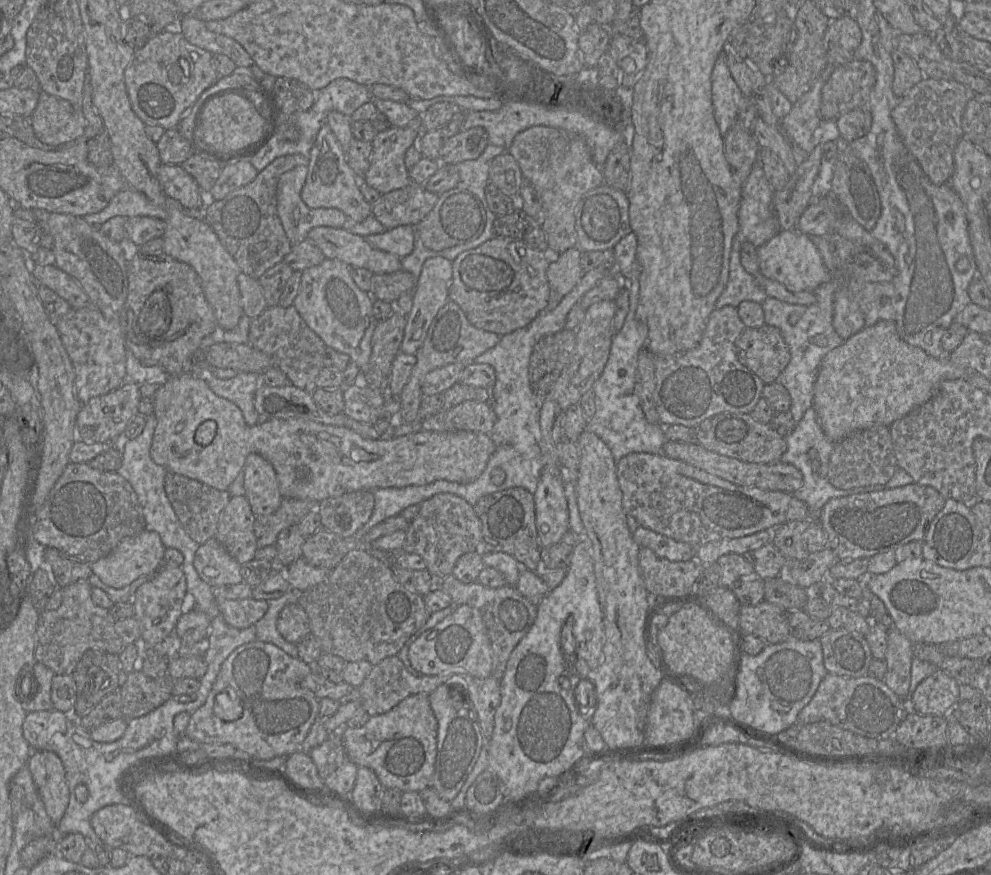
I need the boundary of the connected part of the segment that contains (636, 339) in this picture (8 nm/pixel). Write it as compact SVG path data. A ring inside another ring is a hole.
M631 280L628 315L621 330L614 334L606 366L592 387L596 412L588 420L587 430L596 434L609 447L617 462L630 453L662 454L663 444L667 441L665 427L646 420L634 391L639 354L646 348L648 338L646 324L636 318L639 295L639 280Z

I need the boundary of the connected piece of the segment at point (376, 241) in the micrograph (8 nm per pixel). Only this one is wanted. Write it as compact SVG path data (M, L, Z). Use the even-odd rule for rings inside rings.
M403 225L364 238L373 248L394 254L401 259L414 249L415 228L411 225Z

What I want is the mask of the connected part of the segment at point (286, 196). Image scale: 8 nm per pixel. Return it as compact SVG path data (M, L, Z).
M297 166L282 174L277 186L277 212L285 234L291 245L296 245L307 239L308 233L316 227L345 228L348 225L347 216L336 208L309 208L301 198L301 191L306 182L308 166Z

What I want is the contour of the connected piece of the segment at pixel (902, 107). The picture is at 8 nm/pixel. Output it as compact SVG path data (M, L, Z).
M924 77L900 98L891 111L891 118L904 145L918 161L930 181L936 185L948 183L953 174L954 150L963 137L962 116L967 103L975 94L971 88L954 80Z

